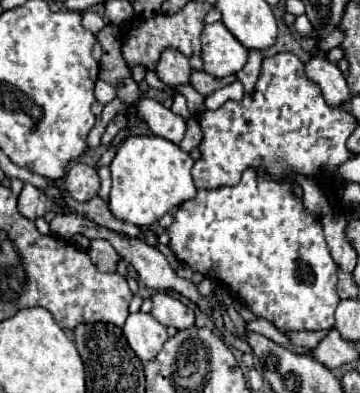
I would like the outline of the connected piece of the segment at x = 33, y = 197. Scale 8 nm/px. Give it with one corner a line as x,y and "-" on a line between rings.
24,184
24,190
18,196
18,210
22,216
36,220
46,212
50,212
52,208
54,208
54,202
42,190
38,190
32,184

